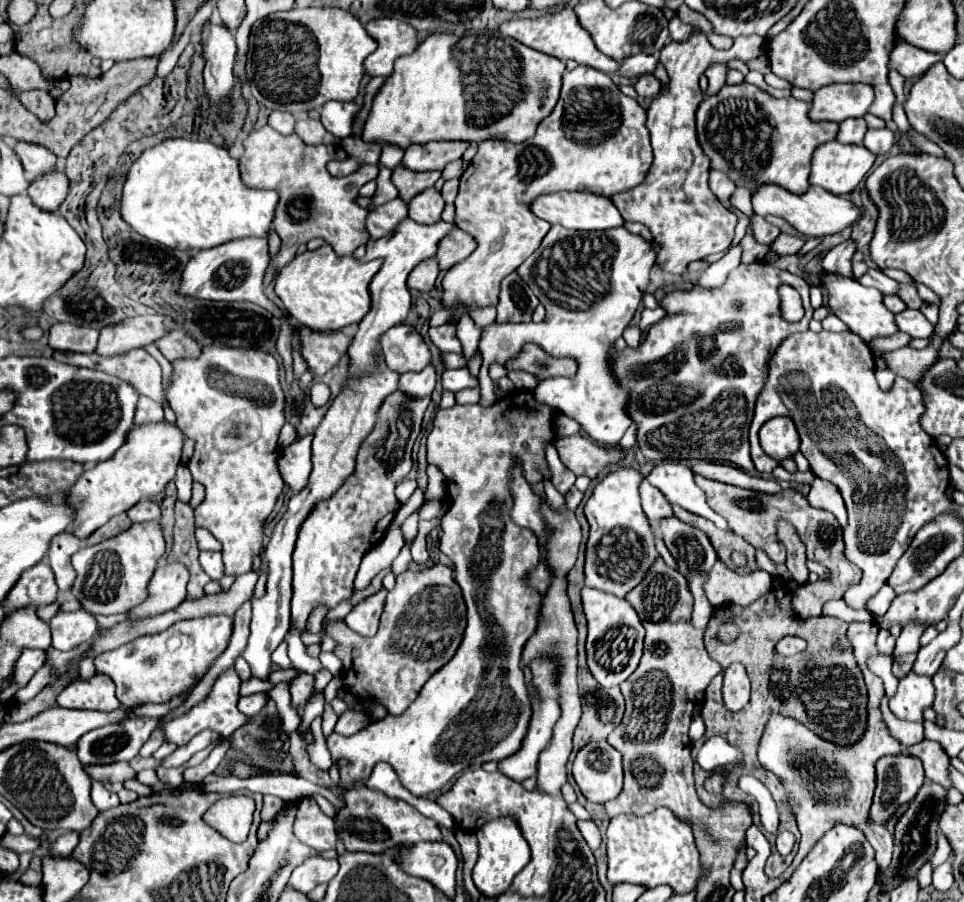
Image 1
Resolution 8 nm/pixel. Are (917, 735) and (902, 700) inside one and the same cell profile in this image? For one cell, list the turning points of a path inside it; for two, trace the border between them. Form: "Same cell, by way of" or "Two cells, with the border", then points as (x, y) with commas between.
Two cells, with the border (889, 699), (889, 709), (891, 709), (895, 717), (898, 717), (899, 719), (905, 721), (923, 724)

